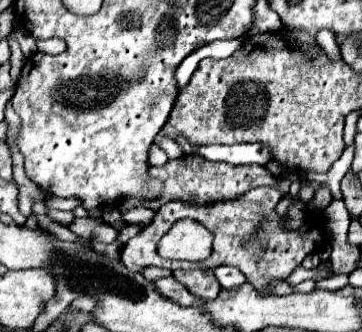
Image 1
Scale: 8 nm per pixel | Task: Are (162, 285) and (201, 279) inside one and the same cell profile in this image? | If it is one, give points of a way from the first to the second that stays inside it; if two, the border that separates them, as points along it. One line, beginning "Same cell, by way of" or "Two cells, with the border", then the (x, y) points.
Two cells, with the border (172, 277), (175, 277), (178, 281), (181, 281), (181, 284), (184, 284), (189, 289), (189, 292), (192, 292), (196, 296), (196, 299), (198, 301)

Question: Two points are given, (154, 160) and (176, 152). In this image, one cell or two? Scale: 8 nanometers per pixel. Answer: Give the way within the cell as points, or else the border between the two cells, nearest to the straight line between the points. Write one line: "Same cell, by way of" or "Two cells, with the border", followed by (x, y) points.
Two cells, with the border (155, 143), (156, 145), (159, 145), (159, 148), (162, 148), (167, 153), (167, 156), (170, 159)

